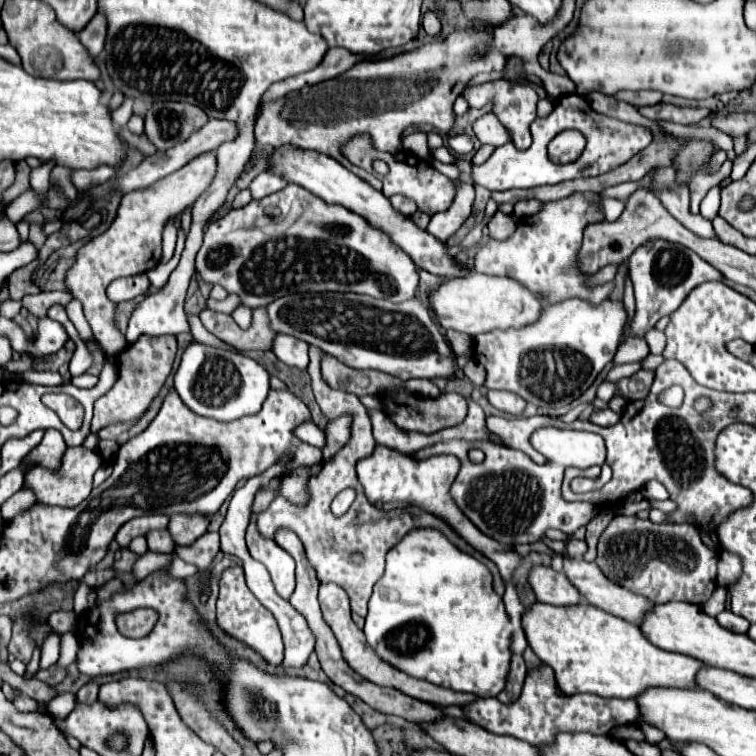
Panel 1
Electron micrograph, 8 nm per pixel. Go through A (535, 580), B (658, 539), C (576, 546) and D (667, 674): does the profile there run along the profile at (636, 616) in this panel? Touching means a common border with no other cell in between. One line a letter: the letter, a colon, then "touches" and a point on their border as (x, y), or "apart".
A: touches (574, 586)
B: touches (621, 585)
C: touches (573, 557)
D: touches (610, 613)

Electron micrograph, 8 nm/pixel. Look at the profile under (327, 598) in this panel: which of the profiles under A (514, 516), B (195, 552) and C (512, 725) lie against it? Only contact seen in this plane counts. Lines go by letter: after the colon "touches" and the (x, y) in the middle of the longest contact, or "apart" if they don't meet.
A: apart
B: apart
C: touches (470, 702)

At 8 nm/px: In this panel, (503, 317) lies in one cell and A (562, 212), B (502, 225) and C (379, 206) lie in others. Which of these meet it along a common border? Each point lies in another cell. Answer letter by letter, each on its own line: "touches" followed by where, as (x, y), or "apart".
A: touches (506, 277)
B: apart
C: touches (456, 276)

